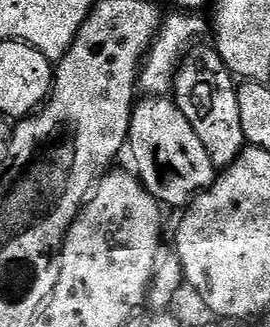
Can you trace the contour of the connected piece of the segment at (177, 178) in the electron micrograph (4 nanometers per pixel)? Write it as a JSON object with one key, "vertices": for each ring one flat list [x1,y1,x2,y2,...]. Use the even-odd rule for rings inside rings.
{"vertices":[[146,98,143,101,143,104,135,103,130,113,130,129,124,149,125,155,130,155,129,167,159,205,167,209,185,209,214,184,214,163,186,125,173,99]]}

